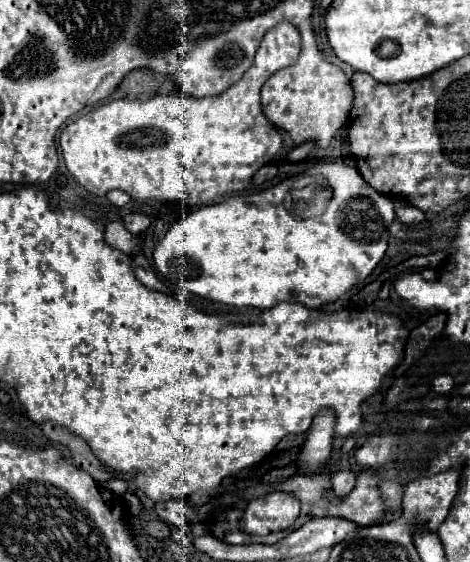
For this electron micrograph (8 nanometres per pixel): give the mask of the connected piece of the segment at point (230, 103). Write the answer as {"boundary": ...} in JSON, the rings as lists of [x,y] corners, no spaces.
{"boundary":[[[290,23],[272,27],[254,57],[248,73],[222,95],[194,99],[188,95],[158,95],[148,101],[118,99],[96,107],[68,123],[60,133],[60,147],[66,169],[90,193],[106,195],[112,189],[128,193],[132,199],[158,200],[181,206],[201,206],[232,191],[246,189],[252,175],[268,165],[282,151],[282,135],[272,127],[260,109],[260,89],[270,75],[290,67],[300,53],[302,37]]]}

